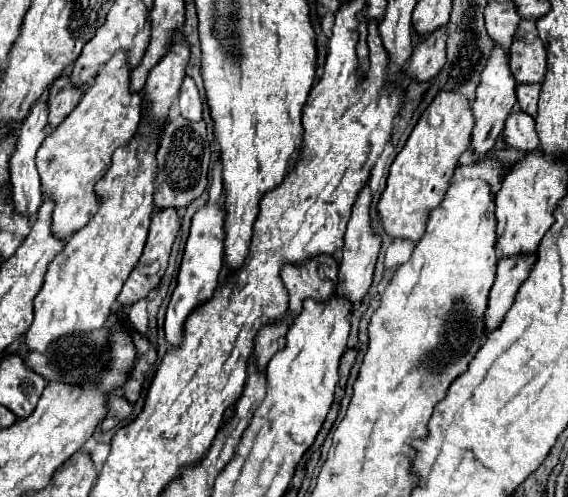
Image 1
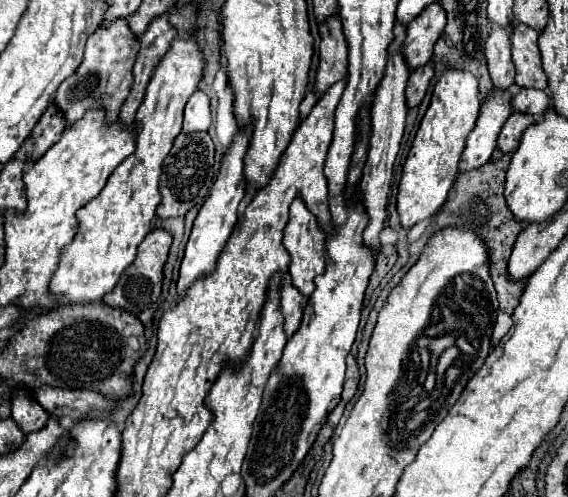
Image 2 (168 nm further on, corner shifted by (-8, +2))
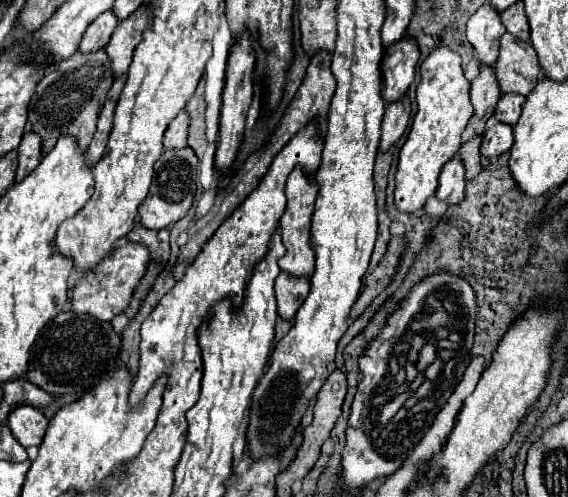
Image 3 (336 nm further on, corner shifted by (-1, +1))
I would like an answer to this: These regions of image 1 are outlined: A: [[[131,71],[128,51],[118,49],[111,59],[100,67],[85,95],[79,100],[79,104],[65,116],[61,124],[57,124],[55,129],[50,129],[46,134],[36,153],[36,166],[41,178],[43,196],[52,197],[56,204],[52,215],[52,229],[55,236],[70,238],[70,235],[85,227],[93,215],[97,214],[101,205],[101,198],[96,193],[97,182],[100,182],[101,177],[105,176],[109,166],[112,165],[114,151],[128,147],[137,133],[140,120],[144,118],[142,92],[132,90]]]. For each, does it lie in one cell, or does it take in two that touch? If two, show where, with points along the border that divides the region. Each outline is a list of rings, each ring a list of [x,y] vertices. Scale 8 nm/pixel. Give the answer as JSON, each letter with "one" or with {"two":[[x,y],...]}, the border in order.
{"A":"one"}

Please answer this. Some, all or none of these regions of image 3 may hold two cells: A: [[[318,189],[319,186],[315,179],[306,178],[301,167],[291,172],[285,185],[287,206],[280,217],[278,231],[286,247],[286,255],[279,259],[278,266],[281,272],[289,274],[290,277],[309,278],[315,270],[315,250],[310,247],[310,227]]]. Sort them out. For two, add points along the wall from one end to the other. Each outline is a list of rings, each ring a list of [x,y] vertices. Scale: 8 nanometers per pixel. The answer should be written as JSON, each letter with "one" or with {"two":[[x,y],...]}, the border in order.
{"A":"one"}

